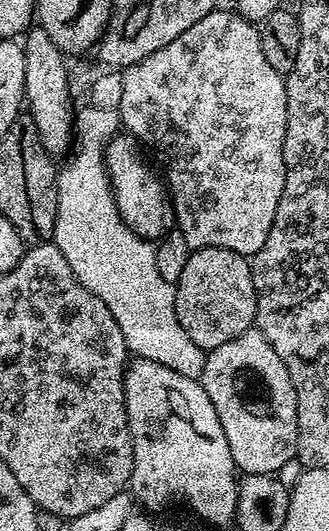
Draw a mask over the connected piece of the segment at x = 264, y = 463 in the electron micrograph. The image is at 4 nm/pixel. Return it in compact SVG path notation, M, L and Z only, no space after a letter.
M249 330L238 334L230 342L222 342L222 346L211 349L205 355L204 369L199 379L206 390L210 402L214 402L214 410L218 414L218 422L222 422L222 430L226 430L226 442L230 442L230 454L234 458L237 469L244 474L279 473L288 463L296 460L298 446L298 414L296 413L296 391L294 382L278 354L274 354L274 346L266 342L266 338L258 330Z

